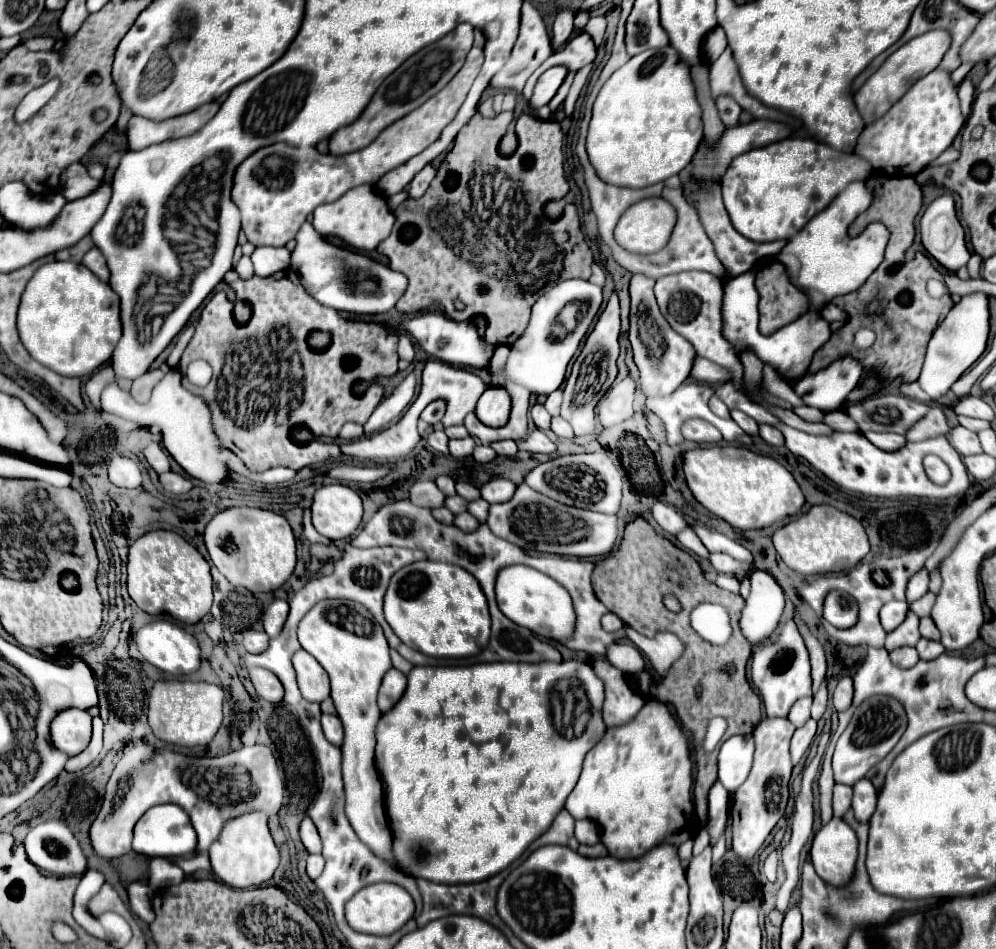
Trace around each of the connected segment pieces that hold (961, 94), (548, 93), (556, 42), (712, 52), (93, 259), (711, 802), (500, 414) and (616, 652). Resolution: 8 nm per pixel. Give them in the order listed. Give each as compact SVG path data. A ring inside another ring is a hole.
M962 82L960 88L958 88L958 98L960 98L960 110L962 110L962 116L966 118L970 114L970 104L972 104L972 92L974 92L974 86L972 82Z
M552 66L552 68L548 68L548 70L538 78L530 104L532 104L532 106L544 106L544 104L548 104L548 102L554 98L556 90L560 88L560 84L564 82L566 74L568 74L568 70L566 70L564 66Z
M562 10L556 20L554 20L554 28L552 28L552 50L558 50L572 34L572 20L574 20L574 12L570 10Z
M716 26L710 34L708 34L708 56L720 56L726 48L726 34L720 26Z
M92 248L92 250L84 256L82 262L84 262L84 266L88 266L100 280L108 282L110 270L108 270L108 266L106 266L106 258L102 256L102 252L100 252L98 248Z
M716 782L710 788L710 796L708 796L708 828L710 828L712 844L722 834L726 818L728 818L728 790L720 782Z
M490 386L478 400L478 406L476 406L476 416L482 424L486 426L504 426L510 418L510 396L504 388L496 388L496 386Z
M612 644L608 648L606 658L612 666L622 670L624 674L636 674L646 668L642 654L634 646L628 646L628 644Z

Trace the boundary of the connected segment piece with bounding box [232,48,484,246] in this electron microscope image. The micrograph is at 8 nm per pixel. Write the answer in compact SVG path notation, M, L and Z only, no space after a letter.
M472 48L462 70L442 88L436 96L416 108L412 114L406 114L402 120L390 124L370 146L346 154L332 156L320 154L316 148L302 154L286 144L272 144L250 154L234 172L232 202L242 214L242 230L250 244L254 246L286 246L304 224L306 216L314 212L316 206L338 200L350 188L356 188L366 182L378 182L386 172L402 166L412 156L424 152L434 144L442 130L454 120L460 110L466 94L480 72L484 62L482 48Z

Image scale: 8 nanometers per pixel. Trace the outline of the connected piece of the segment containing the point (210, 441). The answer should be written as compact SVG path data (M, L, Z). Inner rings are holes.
M177 371L169 377L169 384L159 385L159 391L153 391L151 402L148 404L138 404L128 392L120 392L116 384L110 384L102 392L102 410L122 416L126 420L134 420L138 426L160 426L162 436L164 436L164 446L172 454L172 458L194 478L208 482L208 484L222 484L230 476L230 470L226 462L220 460L220 440L214 434L212 428L212 414L206 404L206 400L198 394L188 392L181 384L181 374ZM169 385L169 390L167 390Z

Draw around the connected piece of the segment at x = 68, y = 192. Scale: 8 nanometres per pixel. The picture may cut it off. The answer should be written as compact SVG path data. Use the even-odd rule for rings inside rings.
M78 162L78 164L70 164L62 174L60 174L60 182L62 182L62 196L66 200L78 200L84 198L88 194L92 194L102 182L94 180L88 176L86 168Z

